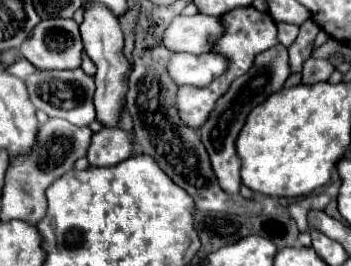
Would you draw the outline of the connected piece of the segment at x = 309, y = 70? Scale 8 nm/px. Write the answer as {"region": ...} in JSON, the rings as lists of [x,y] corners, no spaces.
{"region":[[[308,59],[302,69],[302,83],[318,83],[326,81],[332,75],[334,67],[326,59]]]}

